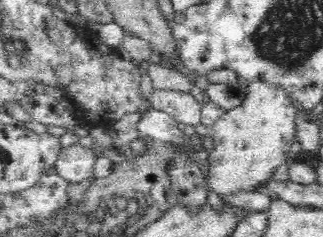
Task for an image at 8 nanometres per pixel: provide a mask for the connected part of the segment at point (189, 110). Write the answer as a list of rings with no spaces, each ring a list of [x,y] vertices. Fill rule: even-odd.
[[[155,89],[150,101],[154,109],[171,115],[178,123],[201,124],[202,105],[191,93]]]

